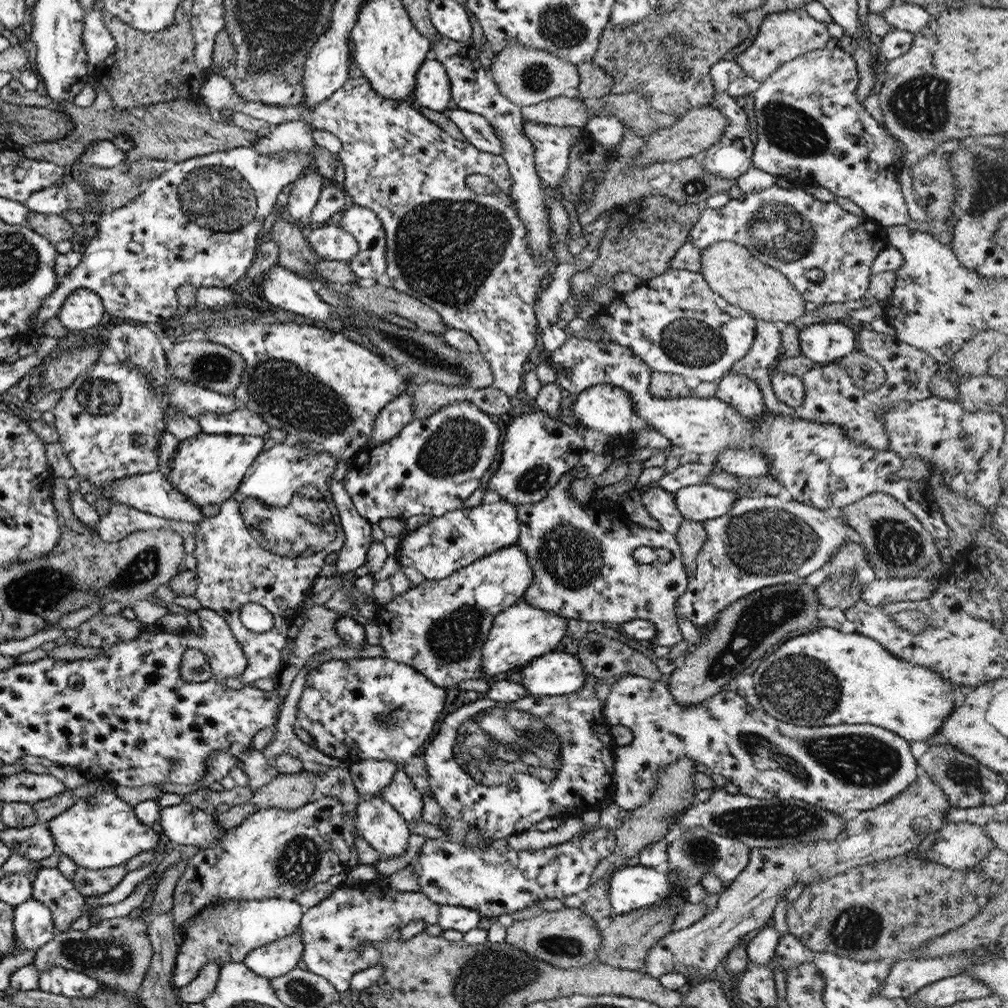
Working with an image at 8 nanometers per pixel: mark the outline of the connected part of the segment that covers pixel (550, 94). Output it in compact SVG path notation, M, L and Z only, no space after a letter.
M511 38L507 40L507 45L502 50L488 53L486 66L499 91L519 107L532 106L562 96L568 88L578 87L581 81L576 64L566 62L547 50L524 46Z

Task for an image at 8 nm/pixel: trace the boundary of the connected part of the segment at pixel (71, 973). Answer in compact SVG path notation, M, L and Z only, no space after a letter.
M54 966L40 973L39 989L66 998L90 997L102 988L96 979L76 970Z

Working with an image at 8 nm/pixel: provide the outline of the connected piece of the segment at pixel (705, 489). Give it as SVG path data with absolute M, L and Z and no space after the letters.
M706 484L682 487L674 495L678 512L694 522L707 521L729 513L734 501L740 498L736 491Z

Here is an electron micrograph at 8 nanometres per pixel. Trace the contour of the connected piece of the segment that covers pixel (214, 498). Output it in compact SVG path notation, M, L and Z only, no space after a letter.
M200 433L180 441L174 454L168 480L198 506L226 502L244 480L250 465L264 450L266 437Z

